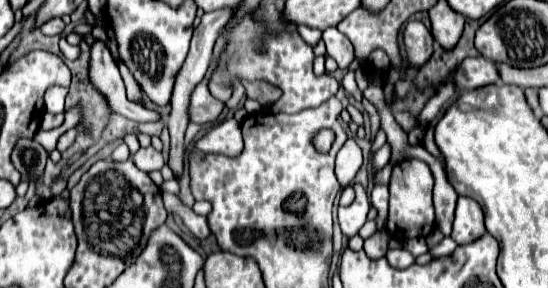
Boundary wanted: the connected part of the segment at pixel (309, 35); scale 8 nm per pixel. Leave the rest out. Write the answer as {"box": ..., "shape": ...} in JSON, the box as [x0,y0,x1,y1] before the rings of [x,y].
{"box":[298,26,322,46],"shape":[[[298,26],[298,32],[300,32],[300,36],[310,44],[310,46],[314,46],[320,38],[322,38],[322,32],[320,30],[312,30],[312,28],[308,28],[308,26]]]}

